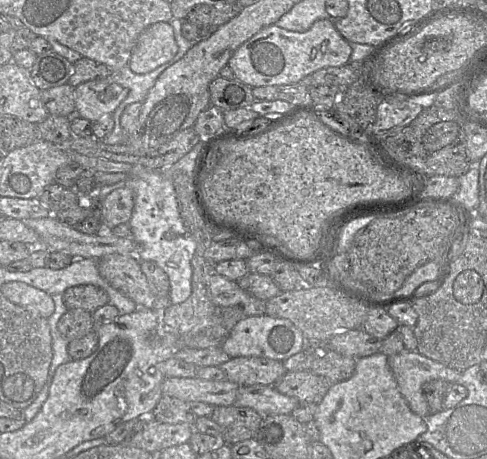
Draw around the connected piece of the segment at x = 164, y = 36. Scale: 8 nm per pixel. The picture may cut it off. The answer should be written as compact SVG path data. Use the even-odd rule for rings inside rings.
M157 22L140 35L129 68L136 74L146 74L168 63L178 52L174 29L170 22Z

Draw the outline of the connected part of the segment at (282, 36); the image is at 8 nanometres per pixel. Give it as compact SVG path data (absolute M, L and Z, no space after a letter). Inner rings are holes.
M331 19L314 22L309 30L299 33L271 25L244 42L231 56L228 65L240 82L254 88L288 85L306 79L326 67L343 66L350 61L352 48Z

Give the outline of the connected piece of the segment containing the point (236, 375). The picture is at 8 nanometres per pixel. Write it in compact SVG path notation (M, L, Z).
M234 357L219 365L226 374L226 379L239 386L249 385L274 385L274 383L286 373L282 361L264 357Z

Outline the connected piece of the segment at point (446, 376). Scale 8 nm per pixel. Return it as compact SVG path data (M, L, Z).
M417 350L389 356L388 365L410 409L423 418L430 415L423 385L433 379L456 383L463 372L431 360Z

